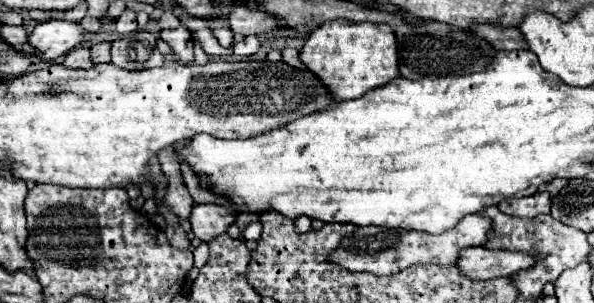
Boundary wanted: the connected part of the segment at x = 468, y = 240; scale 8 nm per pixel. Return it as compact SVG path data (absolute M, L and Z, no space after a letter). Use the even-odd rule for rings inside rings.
M481 214L463 216L455 228L443 234L427 234L417 230L401 230L401 228L385 228L385 226L363 226L355 230L353 236L343 238L339 248L331 254L331 262L337 262L339 266L351 272L371 272L377 276L389 276L421 262L449 266L459 260L463 248L483 246L487 242L489 232L491 232L491 220Z

